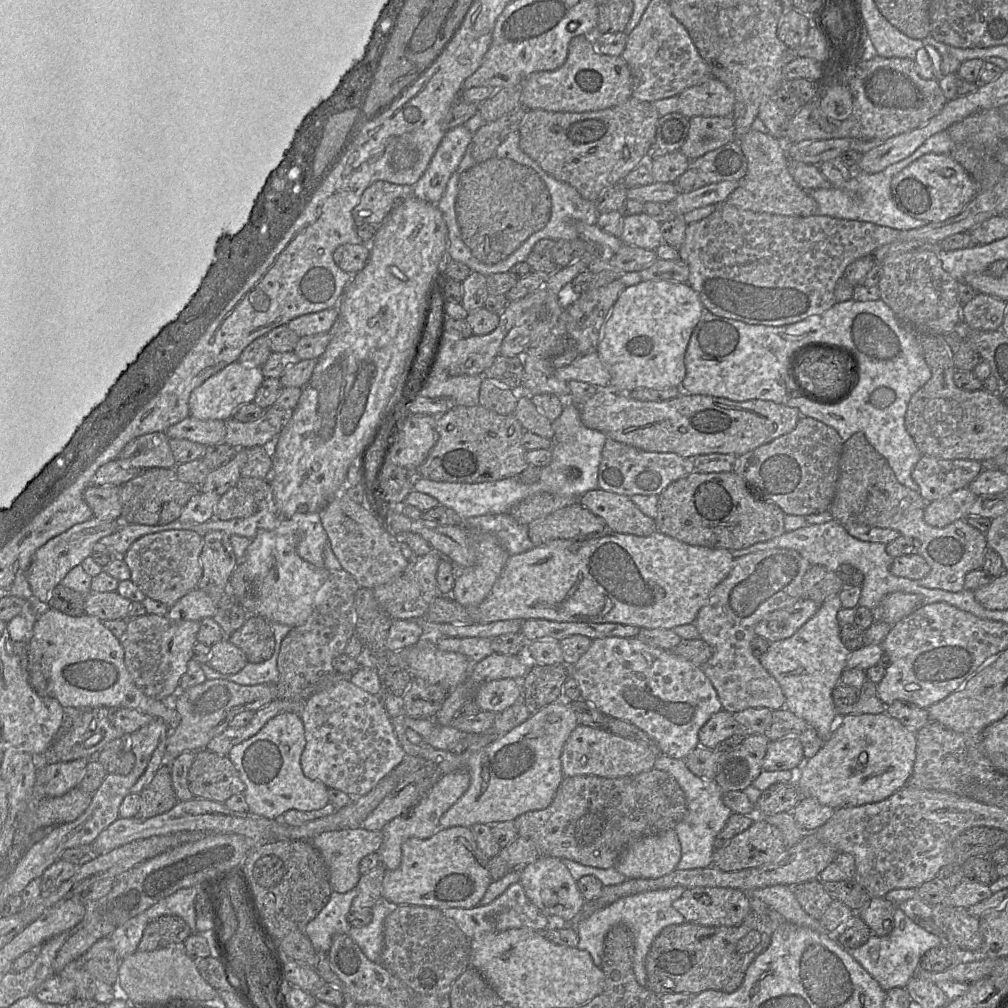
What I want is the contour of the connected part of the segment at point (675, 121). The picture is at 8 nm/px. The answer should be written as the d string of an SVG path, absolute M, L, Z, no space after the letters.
M670 113L657 121L655 140L647 152L647 160L680 150L689 132L689 119L682 114Z

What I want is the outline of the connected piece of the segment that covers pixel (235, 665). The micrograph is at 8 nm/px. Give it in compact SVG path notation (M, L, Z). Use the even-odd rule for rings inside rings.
M224 638L211 645L211 654L207 664L222 674L236 674L242 670L248 660L244 652Z

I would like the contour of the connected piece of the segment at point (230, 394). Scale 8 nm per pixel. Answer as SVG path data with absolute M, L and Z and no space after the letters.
M239 362L227 365L209 377L190 395L190 417L199 420L227 420L245 404L253 403L257 390L265 379L261 367L246 367Z

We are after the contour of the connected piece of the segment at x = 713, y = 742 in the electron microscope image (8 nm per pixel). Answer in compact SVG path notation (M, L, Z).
M722 710L713 714L699 730L699 745L716 749L719 743L734 734L743 735L743 728L733 713Z

